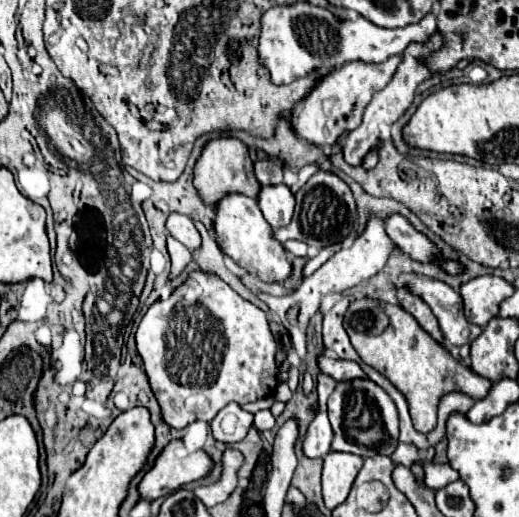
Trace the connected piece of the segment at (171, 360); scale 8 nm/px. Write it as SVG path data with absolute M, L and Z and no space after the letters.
M193 271L193 273L189 275L189 279L187 279L181 287L177 287L169 299L165 299L165 301L155 301L155 303L147 309L145 317L143 317L141 323L139 323L139 329L137 329L137 349L139 349L139 355L141 355L143 361L145 361L145 371L147 371L151 389L153 389L155 397L159 399L159 405L161 405L165 423L169 423L169 425L175 427L175 429L183 429L185 425L189 425L189 423L193 423L193 421L197 421L197 419L201 419L201 421L211 421L211 419L213 419L227 403L231 403L231 401L237 401L237 403L243 405L243 403L253 403L253 401L257 401L257 399L263 399L263 397L275 393L277 385L283 383L283 381L287 381L291 363L289 363L289 359L285 357L285 361L283 361L281 365L277 365L275 355L277 355L277 351L279 351L279 341L277 341L275 335L271 333L271 327L269 327L269 325L271 325L269 313L265 313L265 311L259 309L257 305L245 301L245 299L243 299L241 295L237 295L225 281L221 281L219 277L209 275L209 273L205 273L205 271Z

